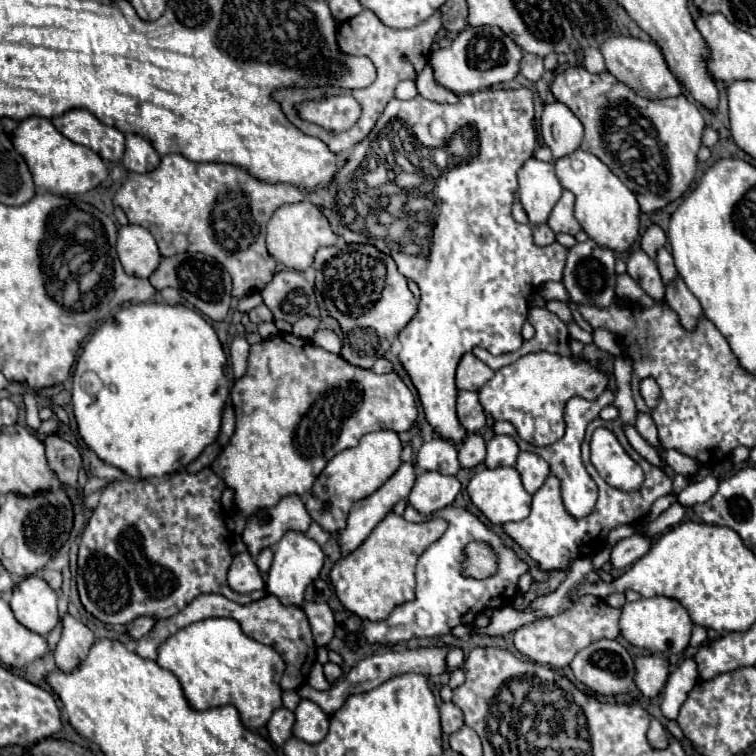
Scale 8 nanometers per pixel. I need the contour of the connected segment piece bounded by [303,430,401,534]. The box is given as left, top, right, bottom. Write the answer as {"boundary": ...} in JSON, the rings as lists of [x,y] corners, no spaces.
{"boundary":[[[379,430],[363,436],[359,446],[339,452],[327,462],[313,488],[303,496],[309,516],[329,534],[339,534],[347,526],[347,516],[357,500],[371,496],[401,466],[401,442],[395,432]]]}

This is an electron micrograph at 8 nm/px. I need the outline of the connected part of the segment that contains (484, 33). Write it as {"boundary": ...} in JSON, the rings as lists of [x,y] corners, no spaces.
{"boundary":[[[479,26],[479,28],[465,28],[459,32],[459,36],[453,40],[449,48],[439,48],[431,54],[429,66],[433,68],[435,80],[455,92],[455,94],[471,94],[477,90],[485,90],[493,84],[513,80],[515,74],[519,72],[519,56],[521,48],[499,28],[491,26]]]}

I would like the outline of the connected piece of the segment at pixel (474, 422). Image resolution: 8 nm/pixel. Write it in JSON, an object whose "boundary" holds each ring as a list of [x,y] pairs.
{"boundary":[[[459,392],[457,416],[459,416],[461,426],[467,432],[479,430],[481,426],[485,426],[485,420],[487,420],[487,416],[483,412],[483,406],[479,402],[479,396],[475,392]]]}

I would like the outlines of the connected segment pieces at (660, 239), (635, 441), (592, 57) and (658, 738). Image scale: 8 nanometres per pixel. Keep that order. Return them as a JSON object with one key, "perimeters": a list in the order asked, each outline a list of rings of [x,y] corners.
{"perimeters":[[[[651,226],[643,236],[641,236],[641,248],[643,252],[649,256],[649,258],[657,258],[657,250],[661,246],[665,246],[667,238],[665,238],[665,232],[659,228],[659,226]]],[[[627,426],[625,428],[625,434],[627,434],[627,438],[629,438],[629,442],[631,442],[631,446],[641,454],[641,456],[645,456],[651,464],[655,464],[655,466],[661,466],[661,460],[659,460],[659,454],[643,440],[643,436],[635,430],[635,428],[631,428],[631,426]]],[[[589,48],[589,50],[581,50],[581,62],[583,66],[589,70],[589,72],[605,72],[605,60],[603,60],[603,54],[597,50],[597,48]]],[[[655,718],[651,720],[651,728],[647,732],[647,740],[651,742],[651,748],[655,748],[655,750],[665,750],[669,746],[669,742],[667,742],[667,730]]]]}

